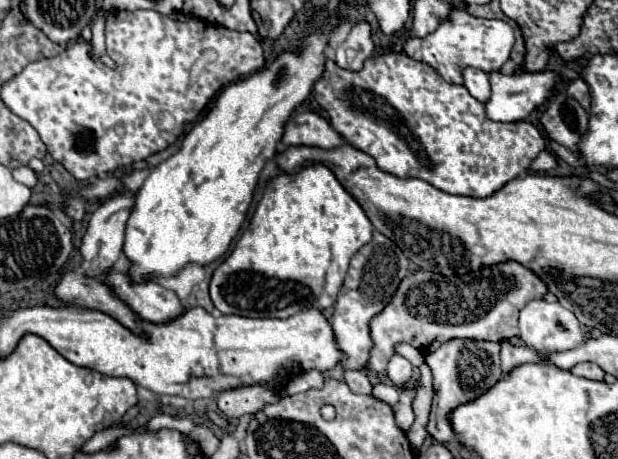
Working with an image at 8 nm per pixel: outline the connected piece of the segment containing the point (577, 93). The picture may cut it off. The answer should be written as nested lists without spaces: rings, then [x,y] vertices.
[[[576,78],[576,80],[571,80],[567,86],[567,93],[570,98],[578,100],[582,104],[584,110],[590,110],[590,90],[588,90],[588,84],[586,82],[578,82],[582,78]]]

